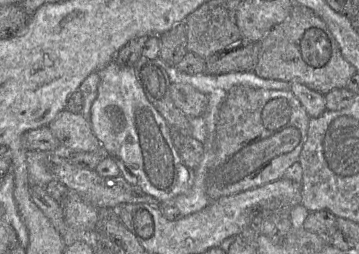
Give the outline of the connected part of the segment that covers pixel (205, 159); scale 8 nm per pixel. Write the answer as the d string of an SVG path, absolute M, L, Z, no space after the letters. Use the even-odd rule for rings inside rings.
M215 135L208 148L204 148L204 153L198 167L194 170L195 178L193 187L185 194L178 195L173 199L163 203L168 206L176 207L180 213L189 216L201 211L210 204L206 195L206 178L210 163L215 156Z

